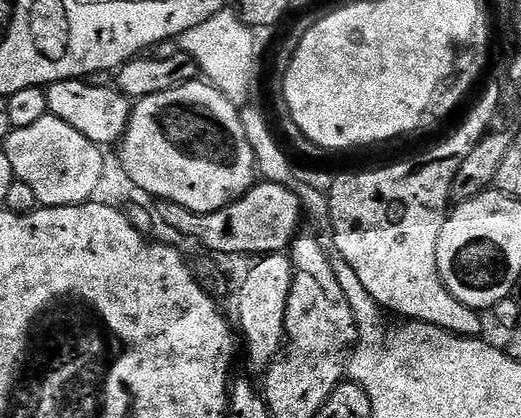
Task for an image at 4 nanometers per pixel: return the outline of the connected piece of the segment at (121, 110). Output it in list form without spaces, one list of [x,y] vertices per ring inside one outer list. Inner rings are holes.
[[[62,80],[46,89],[50,115],[69,122],[77,134],[85,134],[89,142],[100,146],[118,145],[127,132],[127,123],[131,120],[132,101],[123,96],[114,86],[102,88],[99,82],[82,80]]]

